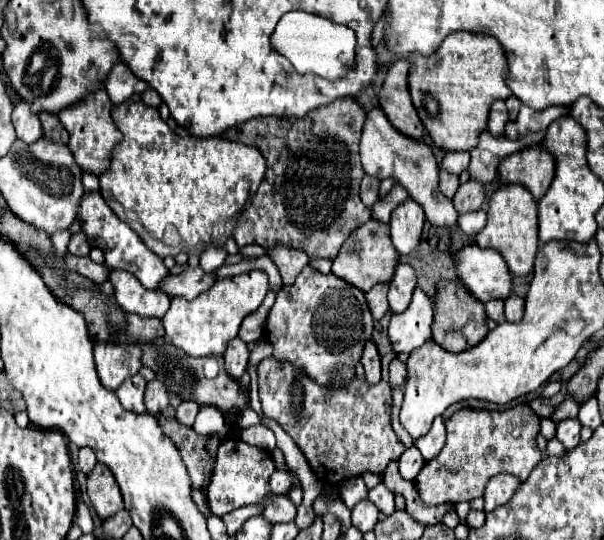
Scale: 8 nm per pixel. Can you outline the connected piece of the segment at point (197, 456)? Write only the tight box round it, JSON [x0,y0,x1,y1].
[157,415,213,489]

